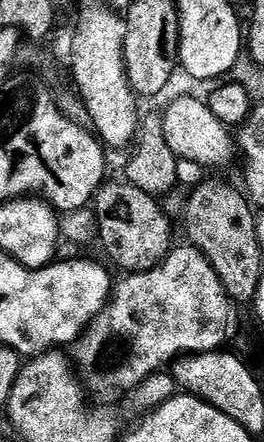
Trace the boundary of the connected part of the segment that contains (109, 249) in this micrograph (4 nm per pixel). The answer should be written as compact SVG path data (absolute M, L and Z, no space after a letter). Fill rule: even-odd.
M120 181L120 183L105 182L104 186L96 192L94 210L100 226L98 243L99 246L104 246L105 253L121 267L121 272L149 271L150 268L157 267L172 250L174 246L172 223L168 220L167 213L156 203L159 203L157 196L148 195L127 181Z

